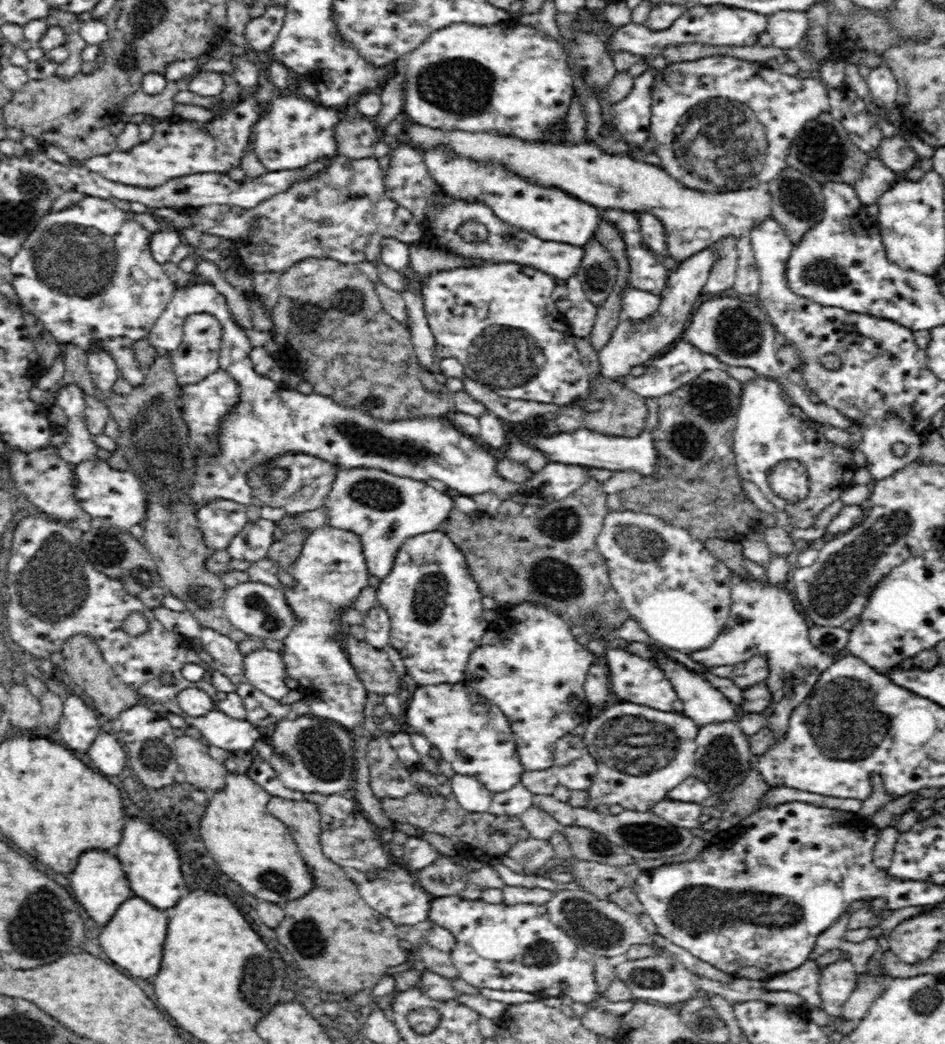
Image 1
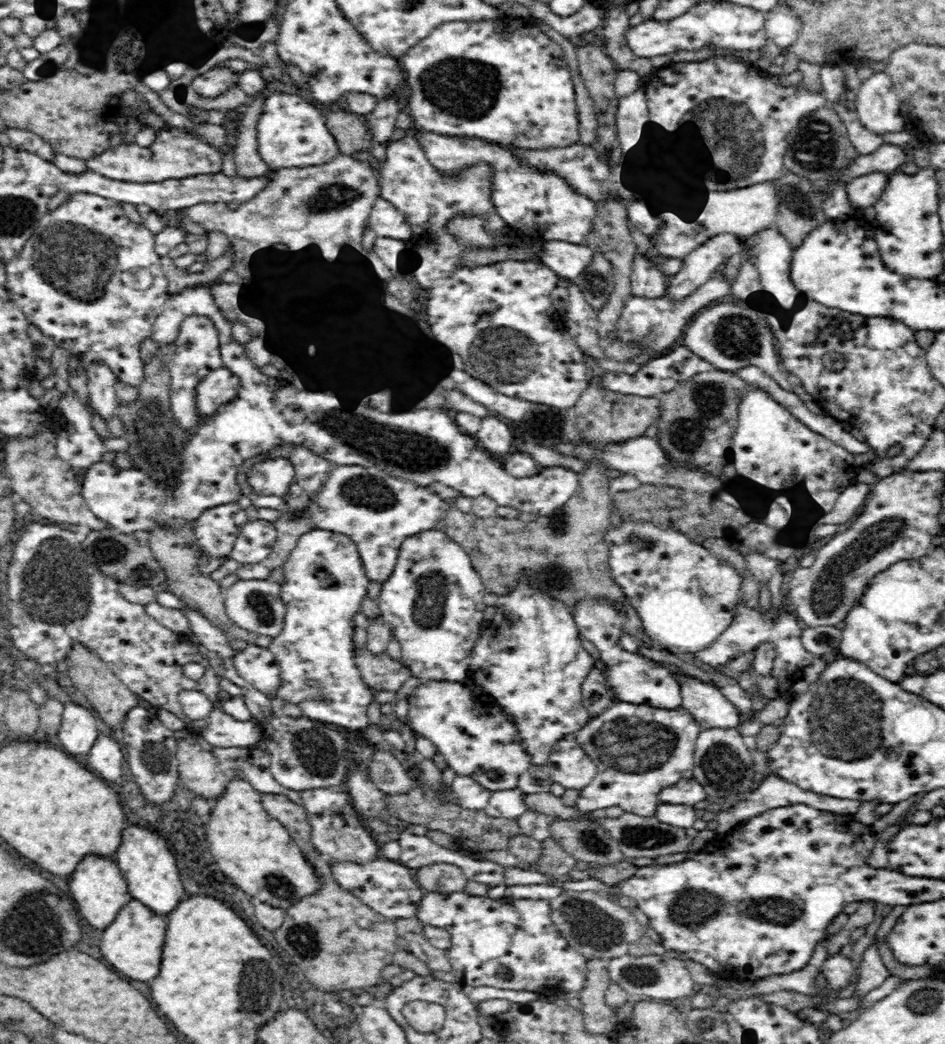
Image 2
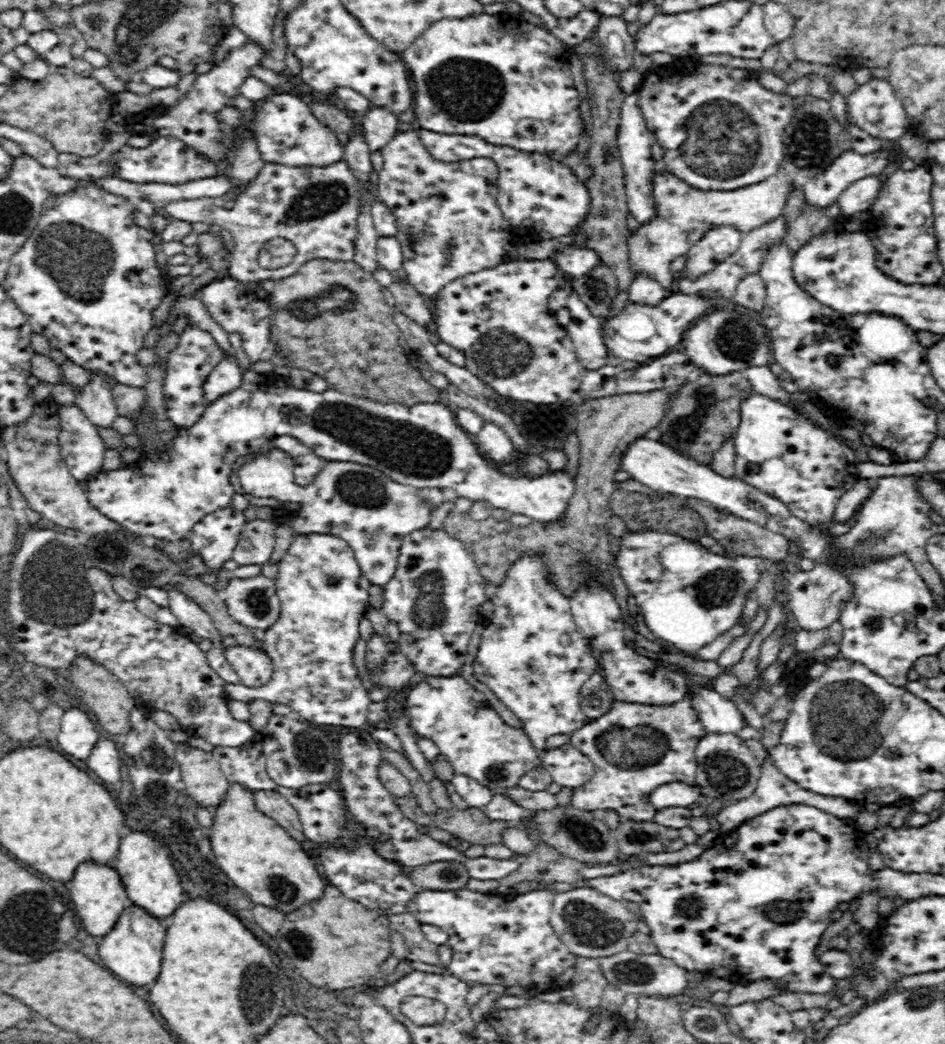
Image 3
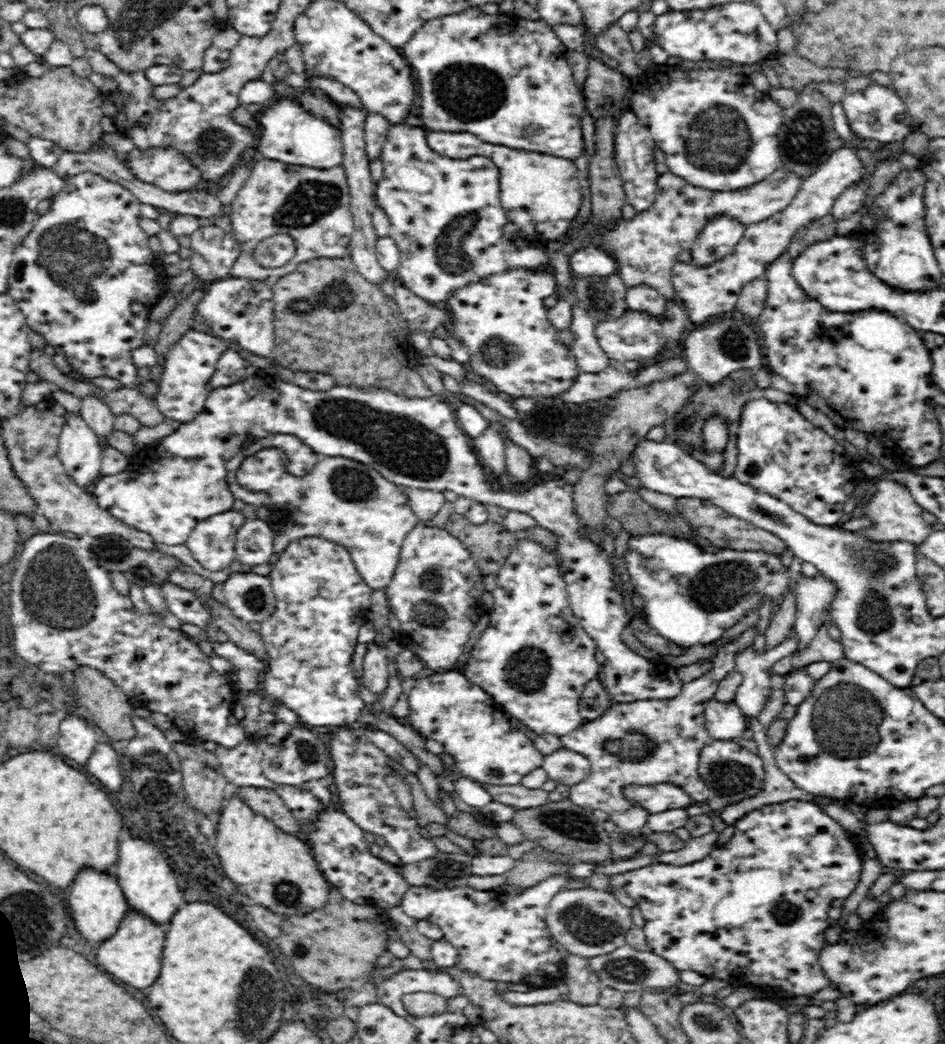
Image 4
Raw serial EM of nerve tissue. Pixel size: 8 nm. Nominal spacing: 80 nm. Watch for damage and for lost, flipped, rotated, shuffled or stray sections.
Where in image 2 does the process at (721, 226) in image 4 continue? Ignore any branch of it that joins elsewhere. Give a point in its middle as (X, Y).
(702, 264)

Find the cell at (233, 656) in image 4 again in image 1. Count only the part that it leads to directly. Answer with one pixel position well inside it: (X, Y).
(266, 670)

